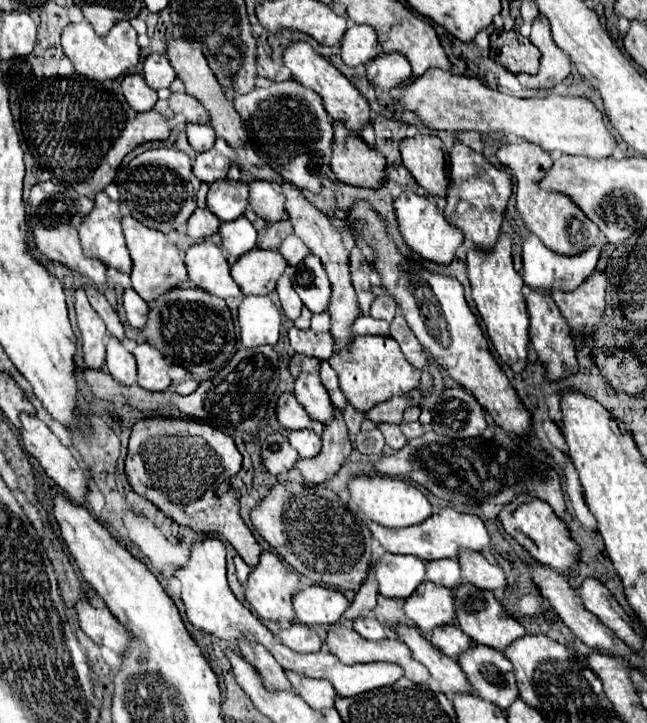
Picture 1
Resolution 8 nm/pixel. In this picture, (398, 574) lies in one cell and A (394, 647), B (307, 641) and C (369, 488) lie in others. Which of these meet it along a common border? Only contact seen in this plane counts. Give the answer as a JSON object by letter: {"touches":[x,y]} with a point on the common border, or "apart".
{"A":"apart","B":"apart","C":"apart"}

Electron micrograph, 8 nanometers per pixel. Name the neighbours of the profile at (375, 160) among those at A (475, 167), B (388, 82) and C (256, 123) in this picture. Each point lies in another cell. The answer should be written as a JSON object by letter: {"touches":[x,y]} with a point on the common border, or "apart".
{"A":"apart","B":"apart","C":{"touches":[331,145]}}

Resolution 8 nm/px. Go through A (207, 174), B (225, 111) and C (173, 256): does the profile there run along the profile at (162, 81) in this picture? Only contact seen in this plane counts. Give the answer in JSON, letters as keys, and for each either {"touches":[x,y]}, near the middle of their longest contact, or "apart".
{"A":"apart","B":{"touches":[170,64]},"C":"apart"}

